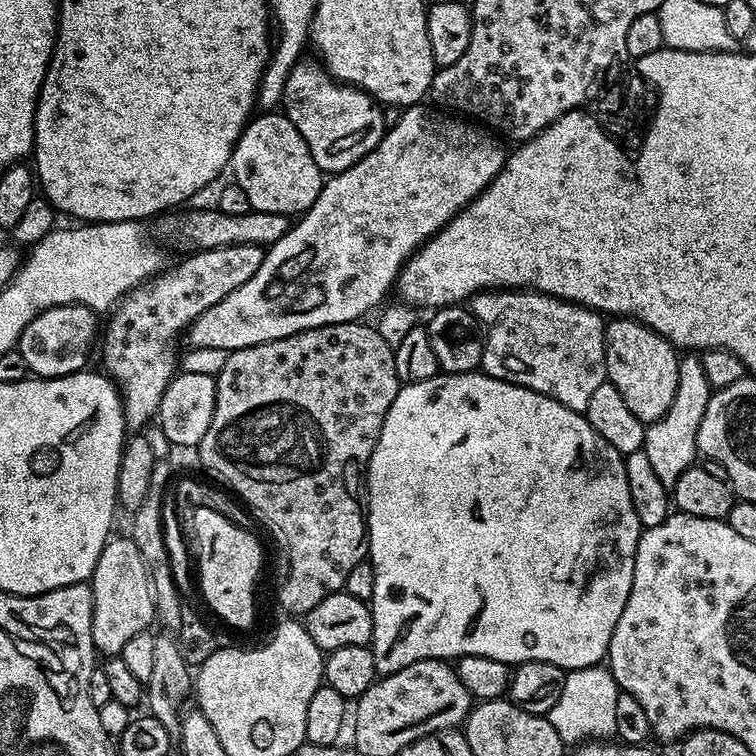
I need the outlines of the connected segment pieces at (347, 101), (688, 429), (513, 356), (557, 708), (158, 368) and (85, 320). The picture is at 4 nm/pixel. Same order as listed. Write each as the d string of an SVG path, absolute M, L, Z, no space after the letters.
M301 58L290 70L286 78L286 90L282 101L282 112L294 122L298 134L310 146L310 154L314 154L314 162L320 164L320 171L324 174L335 174L354 166L356 161L362 159L378 142L384 137L385 127L383 124L384 109L372 95L365 92L363 88L356 88L353 84L342 84L334 79L328 69L315 59Z
M681 355L678 362L678 390L674 390L674 402L670 402L670 408L662 414L662 418L651 421L644 429L642 450L646 458L650 458L650 466L654 466L654 474L658 474L658 482L662 482L664 488L671 490L682 473L697 463L698 426L702 426L702 414L706 414L706 406L710 406L713 391L710 382L706 382L706 373L702 370L699 355Z
M496 290L481 292L474 303L480 308L504 308L496 316L496 321L488 328L488 336L483 337L484 353L480 368L487 376L517 384L546 394L562 406L583 414L590 406L590 398L598 386L606 383L606 354L604 353L605 317L593 308L572 304L569 300L559 300L544 292L531 290Z
M607 667L578 668L564 678L561 694L553 708L547 712L550 726L558 730L565 746L579 746L585 742L600 742L615 737L614 709L620 697L620 688Z
M227 245L225 248L212 248L204 251L196 250L193 256L185 258L174 268L165 267L163 271L145 280L137 288L130 289L123 300L111 309L107 317L108 325L102 328L102 343L98 348L98 356L104 359L103 371L107 373L124 404L124 427L129 433L136 434L147 429L157 419L160 403L167 386L178 372L176 352L172 347L176 339L195 322L214 302L222 302L226 294L234 294L242 282L250 282L254 278L254 270L262 266L265 249L258 245Z
M63 304L54 306L26 330L22 330L18 349L26 360L29 373L36 378L51 378L53 376L69 376L71 372L82 372L89 367L88 355L93 355L94 345L98 340L98 324L96 328L97 313L81 304Z

